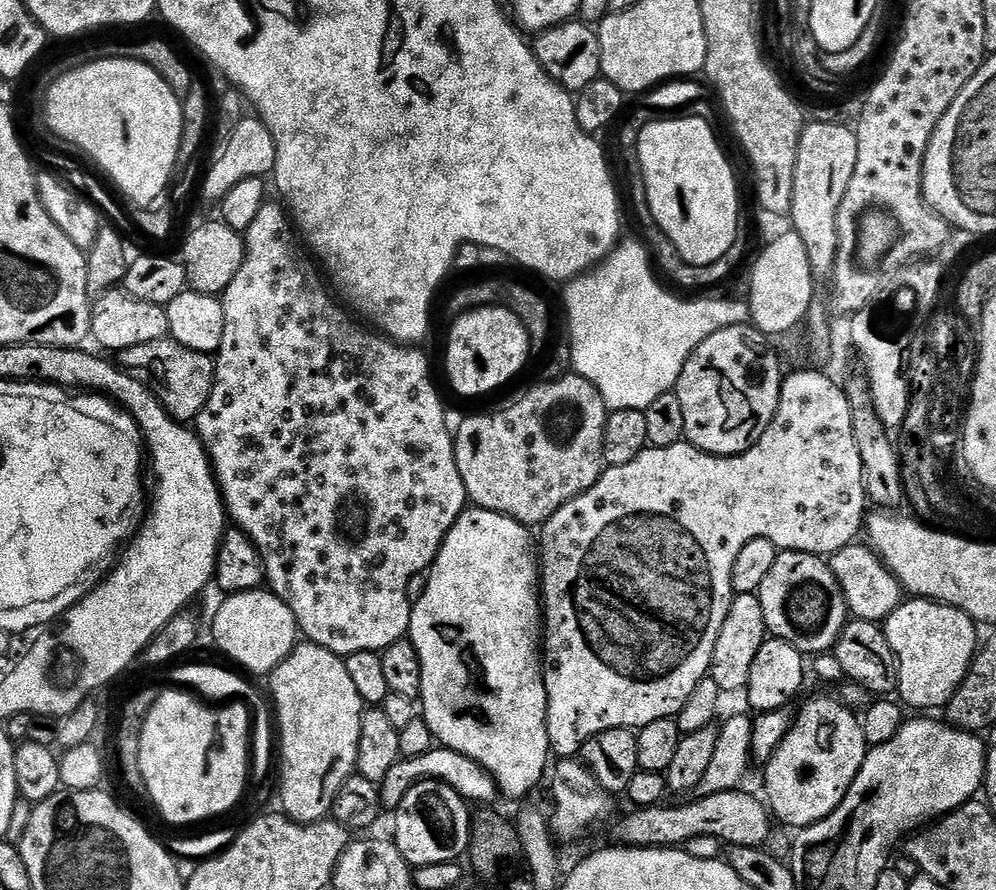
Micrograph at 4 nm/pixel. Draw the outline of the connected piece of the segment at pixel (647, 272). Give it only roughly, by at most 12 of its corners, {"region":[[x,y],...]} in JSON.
{"region":[[625,239],[567,281],[572,368],[612,410],[673,391],[740,300],[679,300]]}

